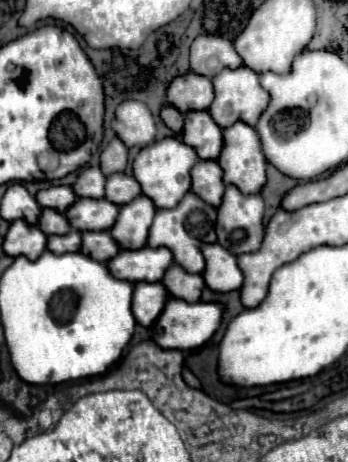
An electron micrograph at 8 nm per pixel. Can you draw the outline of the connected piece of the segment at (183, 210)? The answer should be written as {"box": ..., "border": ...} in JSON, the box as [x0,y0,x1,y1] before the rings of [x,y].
{"box":[148,191,216,273],"border":[[[192,191],[186,193],[184,201],[174,209],[158,209],[152,229],[148,233],[148,245],[152,247],[168,247],[174,255],[174,261],[188,273],[202,273],[204,271],[204,257],[200,253],[202,243],[216,243],[216,209],[196,197]]]}

